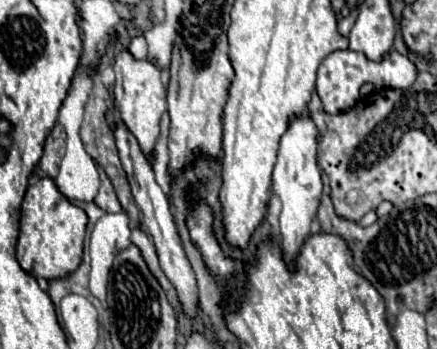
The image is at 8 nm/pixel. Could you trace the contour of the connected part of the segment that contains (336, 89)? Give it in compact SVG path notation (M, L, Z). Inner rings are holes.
M346 49L346 51L334 51L322 61L322 65L318 69L316 89L318 89L318 95L322 99L322 107L326 113L342 113L342 111L348 111L356 105L358 89L364 83L372 83L376 89L382 89L382 87L408 89L416 81L416 77L418 77L416 65L406 55L402 55L398 51L390 51L380 61L370 61L364 55Z

